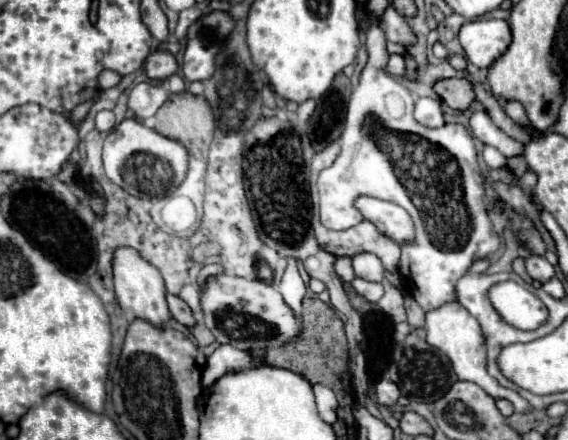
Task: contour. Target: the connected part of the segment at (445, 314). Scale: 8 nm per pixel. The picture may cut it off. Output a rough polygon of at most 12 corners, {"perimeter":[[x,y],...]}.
{"perimeter":[[460,305],[426,313],[428,343],[444,351],[460,381],[474,381],[516,411],[526,399],[486,371],[478,321]]}

